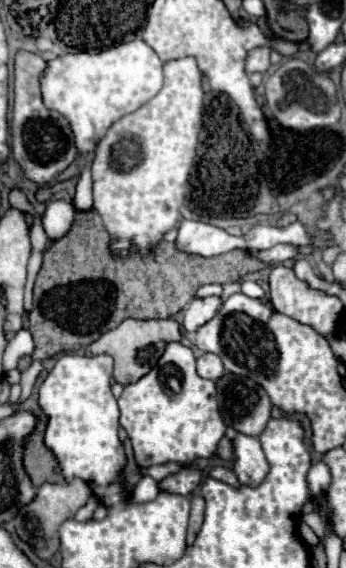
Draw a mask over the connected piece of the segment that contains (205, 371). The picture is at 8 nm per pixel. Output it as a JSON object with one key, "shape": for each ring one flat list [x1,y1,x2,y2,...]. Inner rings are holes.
{"shape":[[210,352,208,354,202,354,196,360,196,368,198,368,198,374,202,378,208,378,208,380,218,380,224,374,222,360,216,354,210,354]]}

